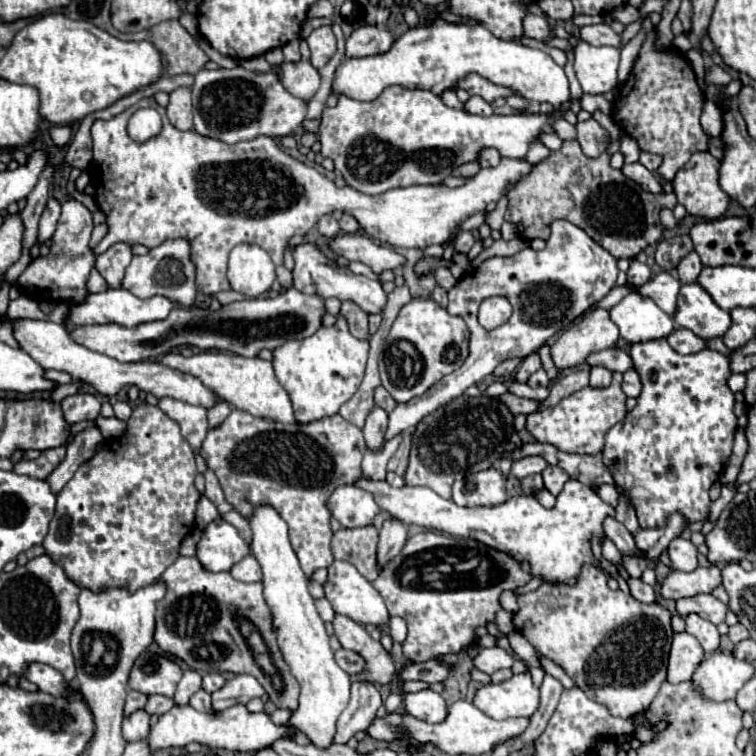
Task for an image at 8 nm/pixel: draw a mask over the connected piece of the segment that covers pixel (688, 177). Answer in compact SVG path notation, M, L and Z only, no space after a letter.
M694 152L692 158L674 176L674 180L672 180L674 194L678 198L678 204L682 204L688 210L690 216L716 220L726 212L726 208L730 204L730 198L718 186L718 166L720 166L720 160L716 160L710 152Z

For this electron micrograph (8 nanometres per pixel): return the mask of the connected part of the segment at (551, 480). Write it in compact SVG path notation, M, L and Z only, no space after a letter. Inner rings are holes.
M548 466L544 472L542 472L542 478L544 478L544 486L546 490L550 490L554 496L560 494L564 482L570 478L562 468L558 466Z

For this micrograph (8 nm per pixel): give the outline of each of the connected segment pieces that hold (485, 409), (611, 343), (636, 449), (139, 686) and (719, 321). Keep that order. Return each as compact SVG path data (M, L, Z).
M460 396L446 406L440 406L416 426L410 466L406 470L408 486L428 486L442 498L450 498L452 484L458 476L466 474L470 464L484 464L484 468L494 466L500 460L502 450L510 446L510 436L514 432L514 416L496 398Z
M594 308L558 336L552 346L552 358L558 370L572 368L584 364L592 352L614 348L618 340L618 326L610 320L608 310Z
M666 338L632 344L629 354L634 370L640 376L642 392L634 410L608 430L602 462L610 468L614 484L634 506L640 528L662 528L674 512L682 514L688 522L702 522L710 510L710 486L718 480L732 454L738 426L738 418L734 414L734 392L728 388L728 378L732 374L730 360L714 350L682 356L670 348Z
M144 652L134 662L128 684L132 690L138 690L146 696L164 694L172 698L180 678L182 678L182 668L178 664L160 654Z
M684 284L678 296L678 314L672 316L680 328L694 330L702 338L718 338L730 328L730 312L722 310L700 284Z

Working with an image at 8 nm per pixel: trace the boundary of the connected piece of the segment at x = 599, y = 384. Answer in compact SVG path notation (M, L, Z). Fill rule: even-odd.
M600 366L592 368L592 372L590 372L590 386L592 388L606 388L606 386L610 386L610 380L612 380L610 370L600 368Z

